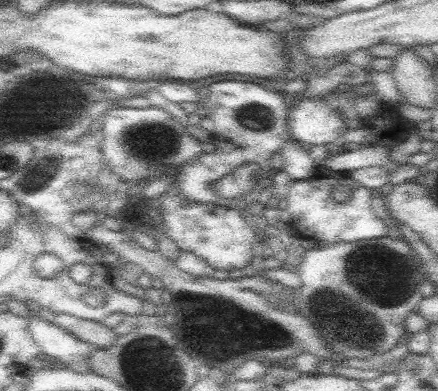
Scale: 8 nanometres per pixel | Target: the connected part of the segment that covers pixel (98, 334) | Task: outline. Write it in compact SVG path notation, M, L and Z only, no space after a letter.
M67 313L57 314L55 324L68 333L74 334L79 340L89 343L94 349L109 348L116 343L117 336L113 331L114 328L105 326L104 322L83 320Z

